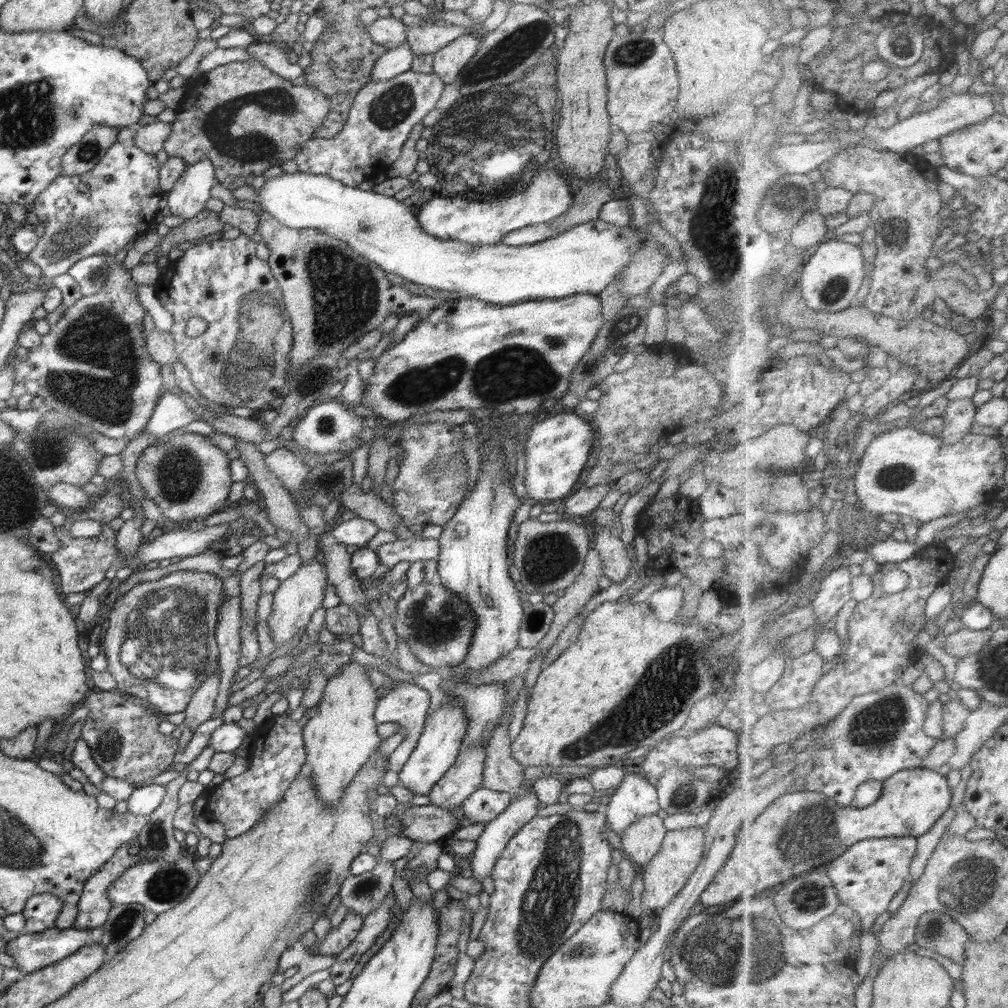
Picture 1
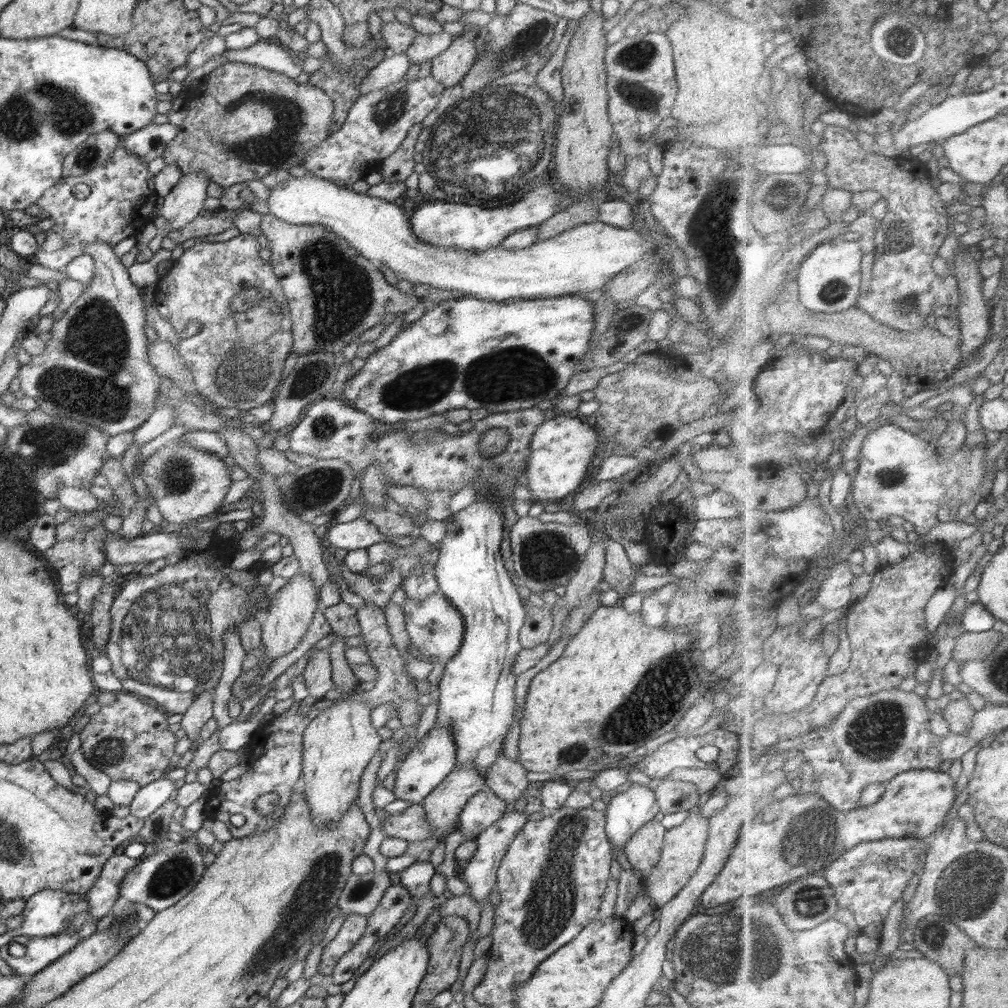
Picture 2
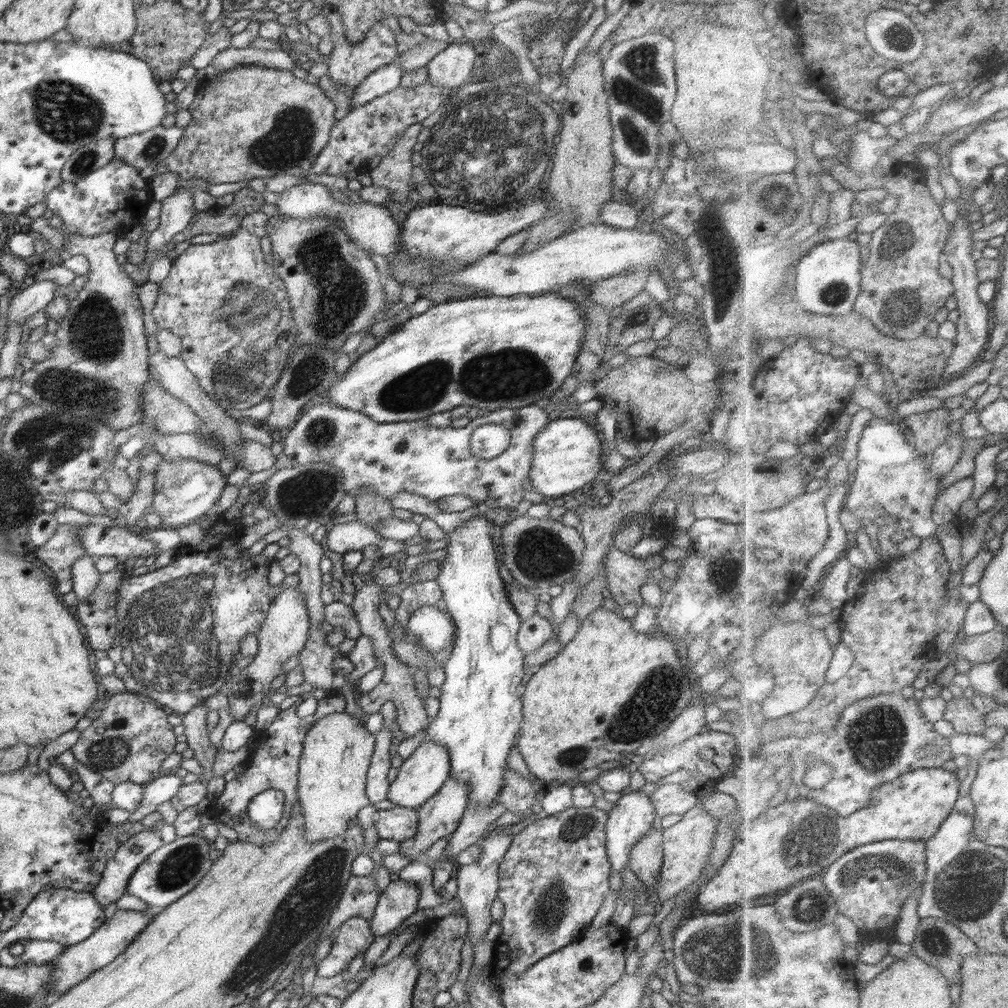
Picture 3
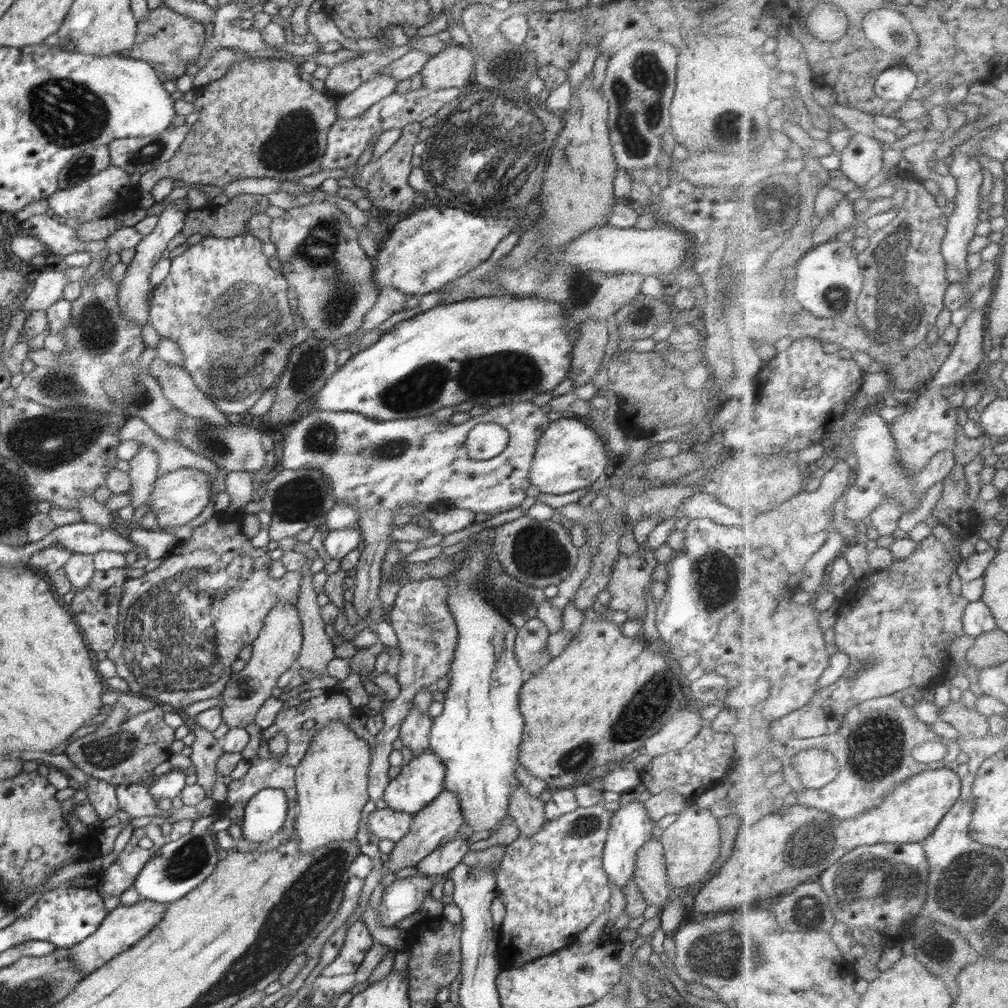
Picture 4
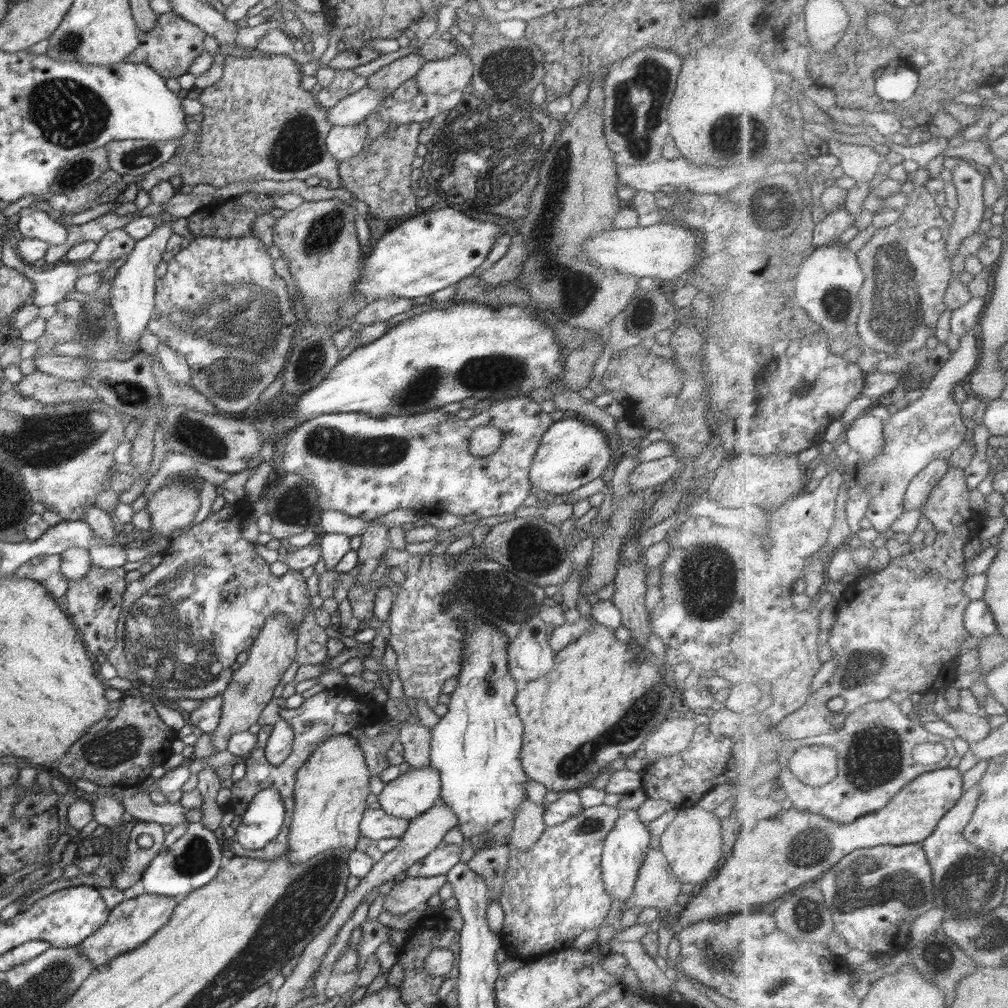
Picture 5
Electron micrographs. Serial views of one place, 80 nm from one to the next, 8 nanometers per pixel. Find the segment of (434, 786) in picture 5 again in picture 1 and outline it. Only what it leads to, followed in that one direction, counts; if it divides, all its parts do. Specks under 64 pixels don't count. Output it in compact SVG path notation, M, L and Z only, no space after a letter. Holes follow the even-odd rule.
M449 702L442 704L440 709L425 719L425 725L416 742L416 747L398 775L399 784L408 788L414 795L427 795L431 788L450 770L460 750L463 749L467 716L459 704L452 705Z

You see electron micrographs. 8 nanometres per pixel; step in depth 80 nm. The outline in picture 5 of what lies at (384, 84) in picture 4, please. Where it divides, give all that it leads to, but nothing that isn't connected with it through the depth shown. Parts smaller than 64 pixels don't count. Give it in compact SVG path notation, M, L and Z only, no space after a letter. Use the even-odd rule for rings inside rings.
M369 86L348 95L327 110L328 123L333 126L358 125L377 110L385 98L385 90L374 90Z

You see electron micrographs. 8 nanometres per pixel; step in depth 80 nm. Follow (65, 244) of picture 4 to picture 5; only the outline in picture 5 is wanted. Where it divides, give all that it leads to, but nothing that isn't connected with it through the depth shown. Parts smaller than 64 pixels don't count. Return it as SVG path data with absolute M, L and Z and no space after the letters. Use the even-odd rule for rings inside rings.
M22 208L13 228L19 237L36 238L51 245L64 244L68 236L64 221L56 221L50 212L42 212L38 208Z

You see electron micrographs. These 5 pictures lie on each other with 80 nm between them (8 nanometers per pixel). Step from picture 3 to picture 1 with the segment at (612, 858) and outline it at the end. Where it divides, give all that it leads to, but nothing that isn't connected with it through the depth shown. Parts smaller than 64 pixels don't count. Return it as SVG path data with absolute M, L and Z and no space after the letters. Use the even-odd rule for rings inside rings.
M627 772L610 797L611 801L603 811L607 816L607 826L619 837L629 824L658 813L660 809L657 788L635 773Z

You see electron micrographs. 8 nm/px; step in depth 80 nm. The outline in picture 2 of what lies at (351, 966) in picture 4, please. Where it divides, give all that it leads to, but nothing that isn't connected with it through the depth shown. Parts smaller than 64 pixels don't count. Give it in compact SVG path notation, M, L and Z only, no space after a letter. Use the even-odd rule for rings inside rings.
M348 914L338 934L323 948L317 971L331 975L336 963L359 942L367 927L367 916Z

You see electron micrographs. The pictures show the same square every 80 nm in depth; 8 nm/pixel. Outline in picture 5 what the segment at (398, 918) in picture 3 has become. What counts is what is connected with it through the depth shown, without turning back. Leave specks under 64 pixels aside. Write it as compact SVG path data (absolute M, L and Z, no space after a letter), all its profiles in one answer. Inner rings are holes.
M443 875L437 877L406 877L394 884L386 895L384 910L395 915L404 915L414 909L422 909L429 898L438 893L447 883Z

